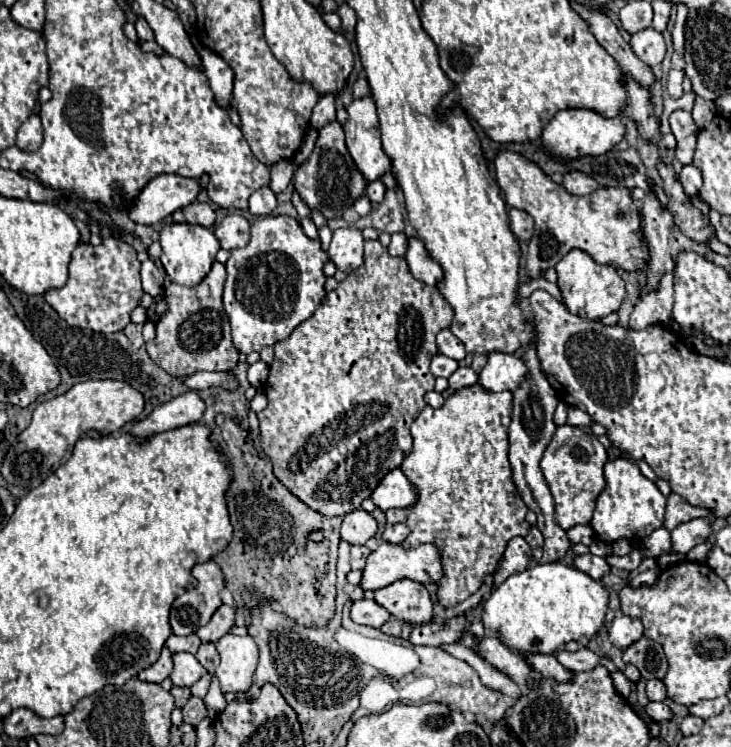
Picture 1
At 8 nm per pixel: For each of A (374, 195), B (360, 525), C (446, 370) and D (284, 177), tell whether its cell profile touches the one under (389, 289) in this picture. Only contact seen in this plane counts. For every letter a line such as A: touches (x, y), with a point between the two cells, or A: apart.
A: apart
B: touches (353, 510)
C: touches (430, 366)
D: apart

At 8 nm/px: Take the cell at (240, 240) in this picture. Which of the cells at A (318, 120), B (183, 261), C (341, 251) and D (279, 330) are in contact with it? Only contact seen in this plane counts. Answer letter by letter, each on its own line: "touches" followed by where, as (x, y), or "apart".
A: apart
B: touches (216, 238)
C: apart
D: touches (249, 239)

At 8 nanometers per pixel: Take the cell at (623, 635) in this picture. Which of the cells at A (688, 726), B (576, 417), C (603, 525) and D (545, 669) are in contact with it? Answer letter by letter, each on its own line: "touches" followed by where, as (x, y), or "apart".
A: apart
B: apart
C: apart
D: apart

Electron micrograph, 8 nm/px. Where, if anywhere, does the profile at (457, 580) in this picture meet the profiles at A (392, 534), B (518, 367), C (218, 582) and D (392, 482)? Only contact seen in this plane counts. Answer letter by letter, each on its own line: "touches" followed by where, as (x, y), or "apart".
A: touches (406, 527)
B: touches (493, 390)
C: apart
D: touches (414, 487)

